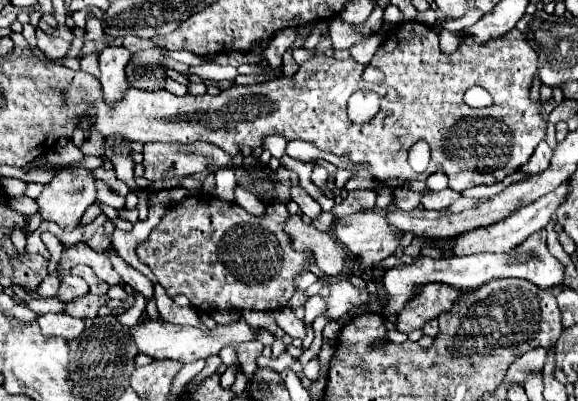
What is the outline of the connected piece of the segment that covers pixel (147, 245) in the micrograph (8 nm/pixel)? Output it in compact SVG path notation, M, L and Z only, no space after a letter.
M204 194L204 196L186 196L182 202L176 202L176 204L168 206L164 218L152 228L150 236L136 246L136 254L138 254L138 258L140 258L144 264L148 264L148 266L152 268L152 272L156 274L160 286L166 290L166 294L168 294L170 298L176 296L176 294L184 294L198 312L242 310L242 308L248 308L248 310L274 310L274 308L286 306L288 300L292 298L292 294L294 294L294 290L296 290L296 288L294 288L294 278L296 278L300 272L304 272L306 258L308 258L308 252L296 252L296 250L292 248L290 238L288 238L286 232L284 232L284 224L286 224L286 220L288 220L288 216L290 216L290 214L288 214L288 210L286 210L284 204L270 204L270 206L268 206L268 214L266 214L264 218L258 218L258 216L248 214L248 212L246 212L244 208L240 208L236 202L224 202L224 200L216 198L216 196L206 196L206 194Z

